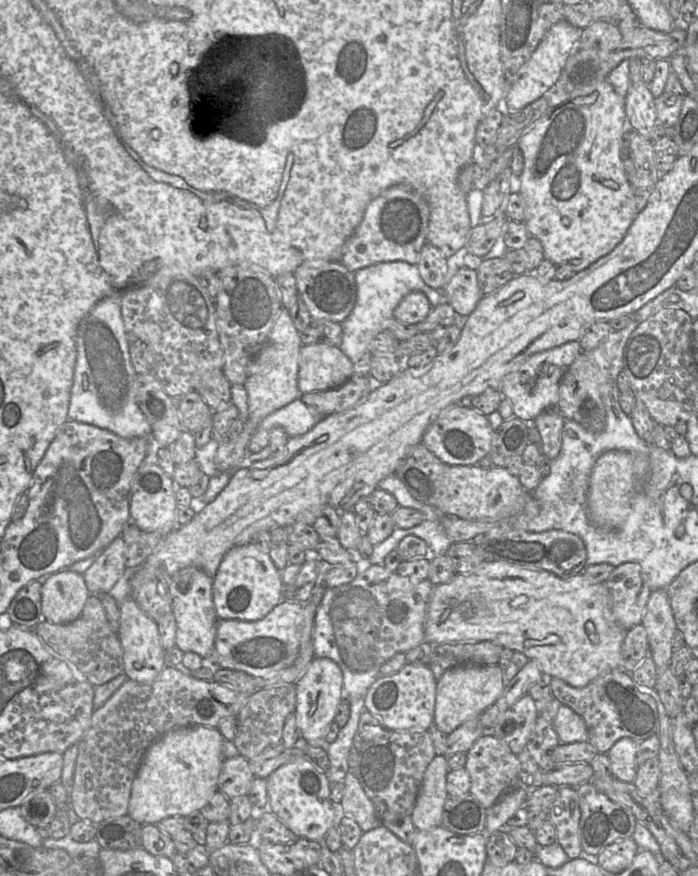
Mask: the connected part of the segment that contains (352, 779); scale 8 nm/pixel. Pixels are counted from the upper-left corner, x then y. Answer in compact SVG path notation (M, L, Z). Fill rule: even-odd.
M354 770L346 774L344 784L344 795L340 804L345 815L352 817L363 833L381 825L372 800L365 794Z

